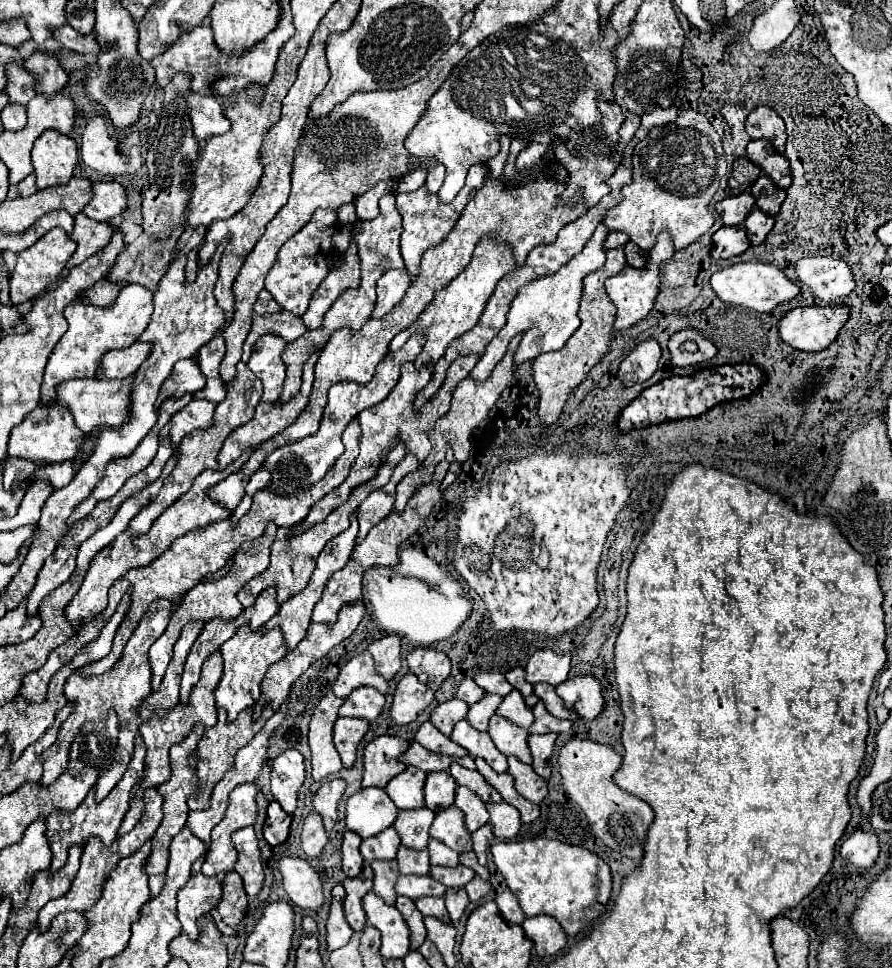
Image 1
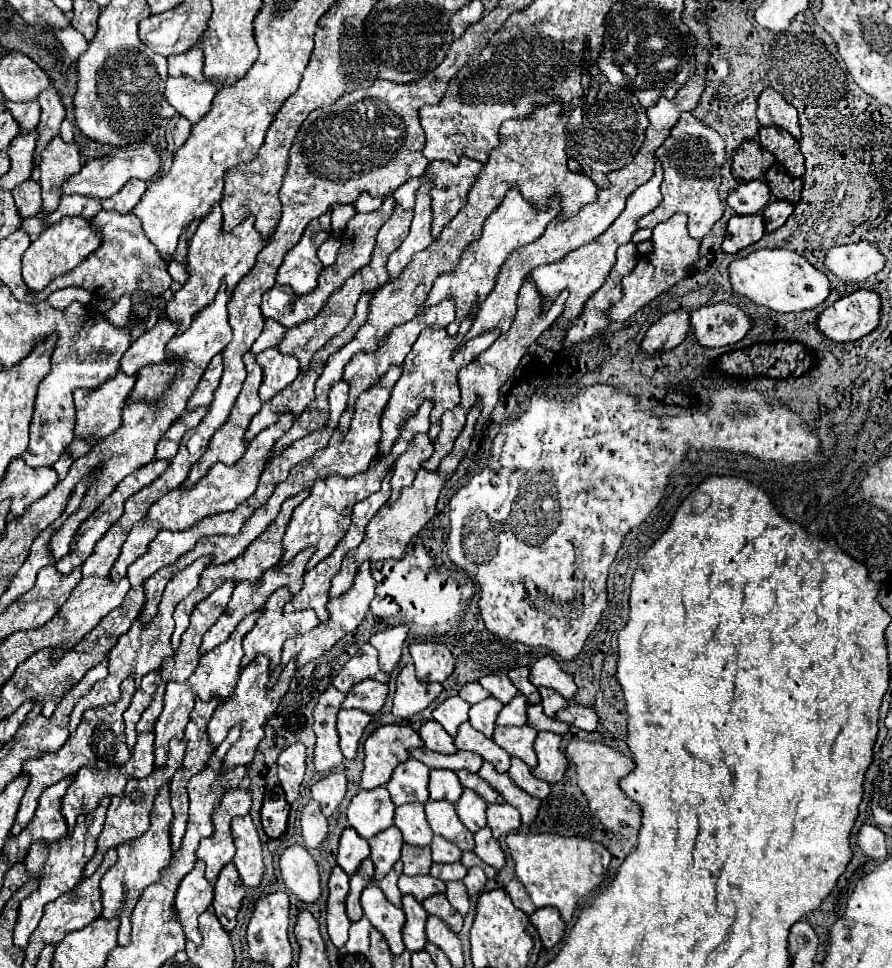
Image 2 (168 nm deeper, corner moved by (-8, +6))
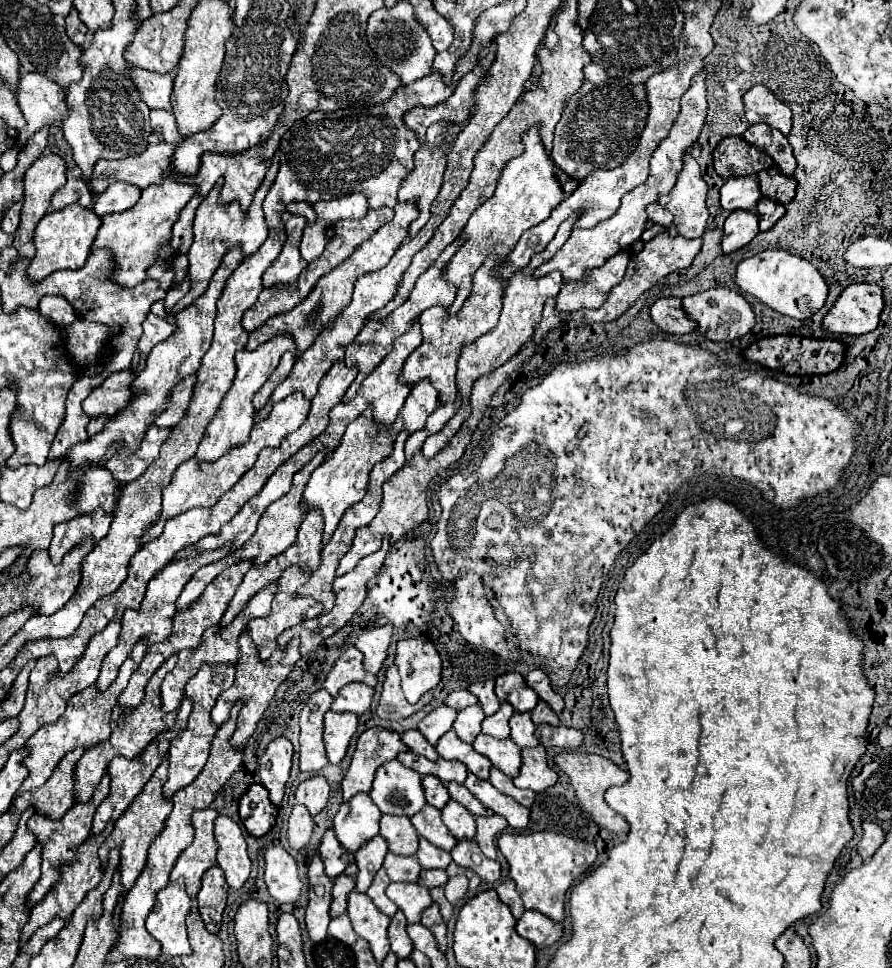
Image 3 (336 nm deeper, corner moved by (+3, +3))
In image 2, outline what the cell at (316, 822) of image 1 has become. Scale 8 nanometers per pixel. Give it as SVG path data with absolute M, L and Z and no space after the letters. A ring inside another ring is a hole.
M309 799L309 803L303 807L301 811L303 815L303 839L305 839L305 847L313 849L319 847L323 843L323 839L327 837L327 819L321 813L317 801Z

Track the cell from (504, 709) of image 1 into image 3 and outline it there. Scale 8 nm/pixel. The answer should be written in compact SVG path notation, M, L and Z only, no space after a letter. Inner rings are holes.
M502 702L500 710L488 718L484 718L482 722L482 732L490 734L494 738L510 738L510 726L508 720L514 714L514 708L510 708L510 704Z

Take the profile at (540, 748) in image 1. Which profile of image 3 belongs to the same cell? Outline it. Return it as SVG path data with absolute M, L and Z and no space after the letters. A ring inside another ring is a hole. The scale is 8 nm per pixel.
M542 744L522 750L522 768L520 768L520 774L514 778L514 784L518 788L544 792L546 788L554 786L556 780L558 780L558 774L548 766L546 748Z

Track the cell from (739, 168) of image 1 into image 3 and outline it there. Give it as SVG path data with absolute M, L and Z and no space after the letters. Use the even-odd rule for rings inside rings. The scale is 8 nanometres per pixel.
M742 136L724 138L716 146L712 158L716 174L722 176L724 180L738 176L752 176L758 174L762 168L770 168L774 164L766 152L748 144Z

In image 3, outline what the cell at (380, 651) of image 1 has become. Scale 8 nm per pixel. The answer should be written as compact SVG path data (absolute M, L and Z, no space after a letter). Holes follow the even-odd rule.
M392 624L368 630L362 636L358 636L354 646L358 646L360 652L364 654L364 668L370 674L378 674L378 670L382 668L382 662L386 660L388 654L390 638L392 638Z

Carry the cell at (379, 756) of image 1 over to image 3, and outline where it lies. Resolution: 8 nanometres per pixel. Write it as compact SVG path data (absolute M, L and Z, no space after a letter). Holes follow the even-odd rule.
M382 728L366 730L358 738L352 764L342 780L344 800L350 800L358 792L368 792L372 788L378 766L394 760L398 752L404 748L406 744L400 740L398 732L390 732Z

